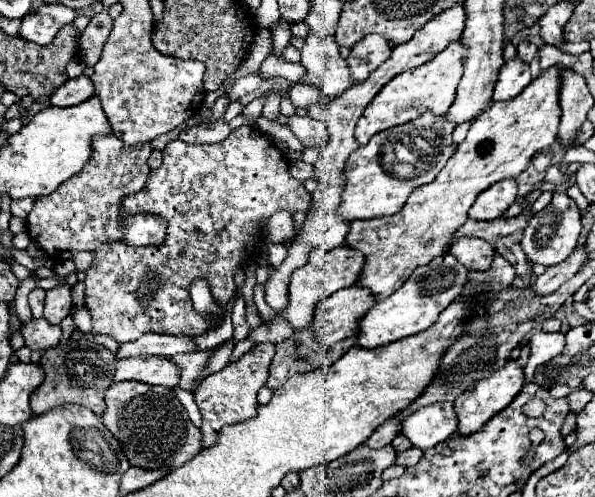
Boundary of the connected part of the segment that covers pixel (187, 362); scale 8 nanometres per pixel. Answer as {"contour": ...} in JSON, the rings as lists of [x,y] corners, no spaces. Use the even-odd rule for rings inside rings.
{"contour":[[[201,351],[201,353],[187,353],[187,355],[173,355],[169,357],[183,373],[183,389],[191,389],[195,377],[199,375],[199,371],[203,369],[203,365],[207,363],[207,357],[211,355],[211,351]]]}

